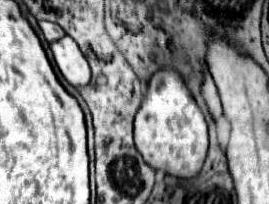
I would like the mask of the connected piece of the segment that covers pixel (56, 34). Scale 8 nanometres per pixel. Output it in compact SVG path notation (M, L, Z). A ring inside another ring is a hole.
M40 22L38 26L40 26L40 30L42 30L42 34L46 36L48 42L64 36L64 30L62 30L58 24L54 24L54 22Z

